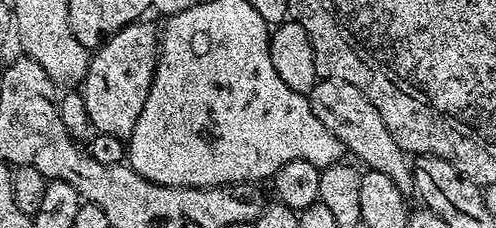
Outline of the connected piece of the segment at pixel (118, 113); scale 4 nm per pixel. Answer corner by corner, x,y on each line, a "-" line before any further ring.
138,21
119,29
119,33
112,35
103,46
92,52
83,80
83,94
89,120
96,134
128,140
129,134
135,129
135,121
139,121
139,113
143,113
143,105
147,105
147,95
157,68
159,27
158,24
145,22

